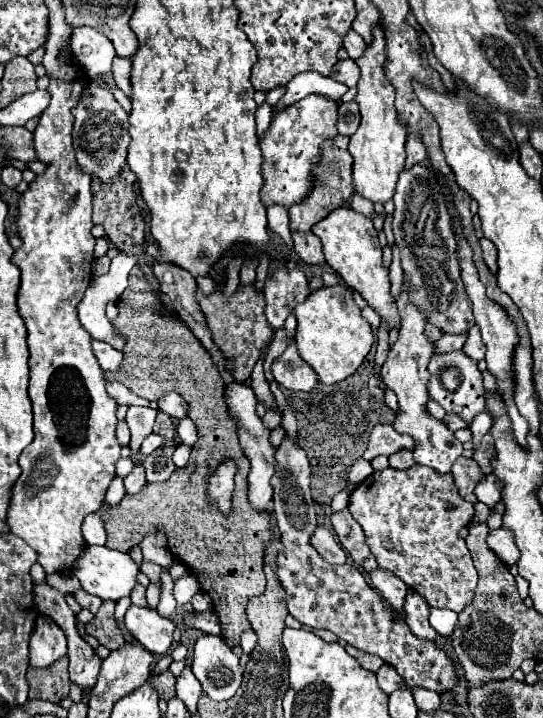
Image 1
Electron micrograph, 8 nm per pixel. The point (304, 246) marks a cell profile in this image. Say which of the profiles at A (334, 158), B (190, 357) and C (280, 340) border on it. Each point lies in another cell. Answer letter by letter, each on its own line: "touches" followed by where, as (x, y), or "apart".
A: touches (301, 232)
B: apart
C: apart

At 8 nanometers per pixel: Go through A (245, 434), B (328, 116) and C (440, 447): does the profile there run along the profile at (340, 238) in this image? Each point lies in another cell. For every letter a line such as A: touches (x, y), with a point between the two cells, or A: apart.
A: apart
B: apart
C: touches (398, 313)

